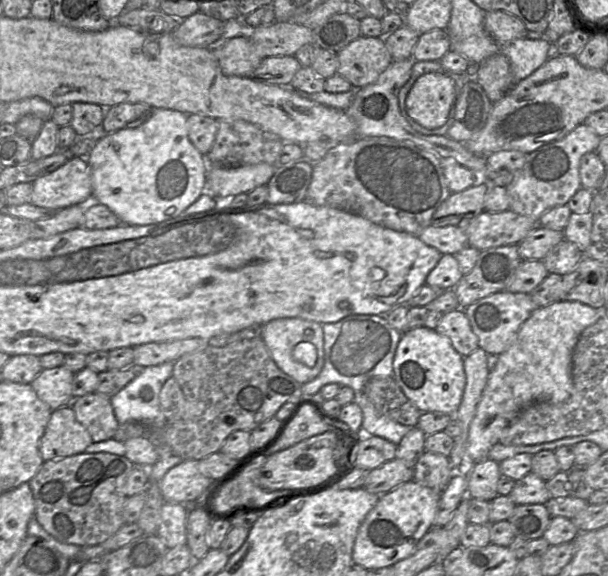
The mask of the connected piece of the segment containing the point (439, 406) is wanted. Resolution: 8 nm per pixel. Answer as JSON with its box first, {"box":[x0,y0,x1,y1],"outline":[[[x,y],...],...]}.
{"box":[393,326,466,417],"outline":[[[425,326],[406,329],[394,355],[393,378],[421,413],[443,412],[455,417],[466,385],[464,357],[435,329]]]}

